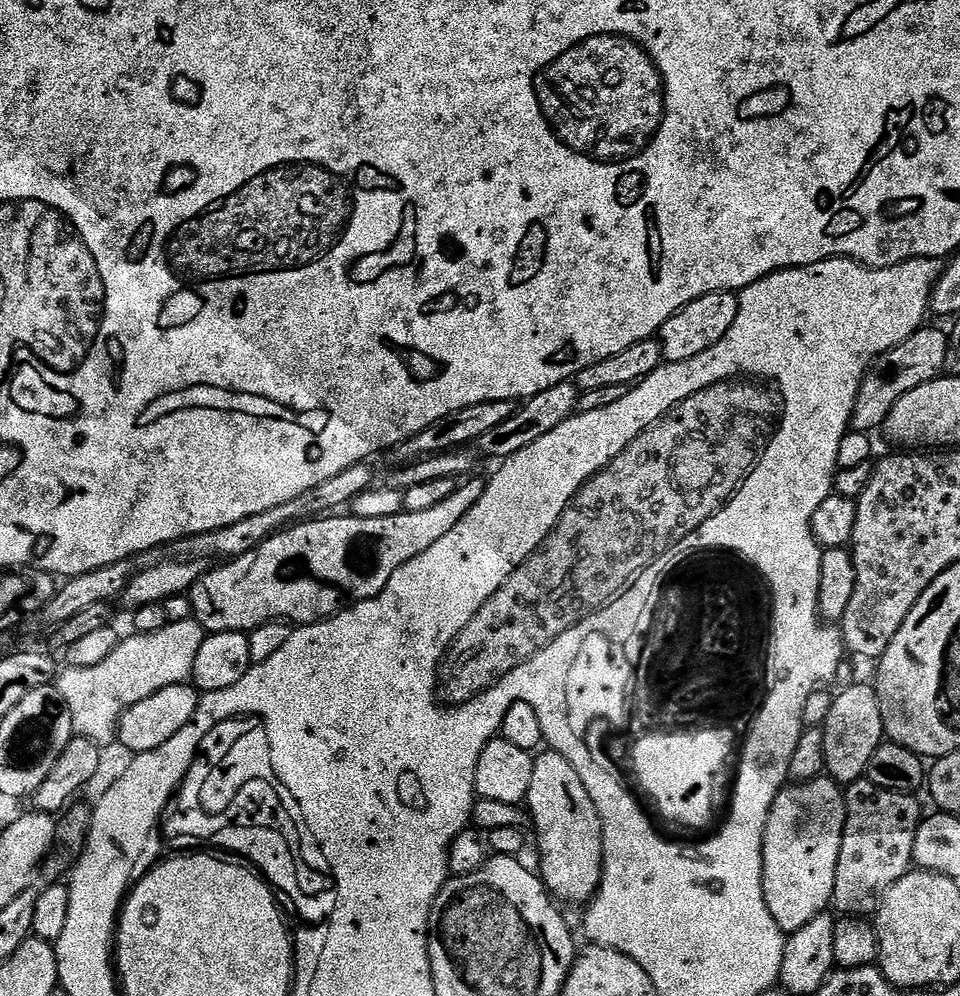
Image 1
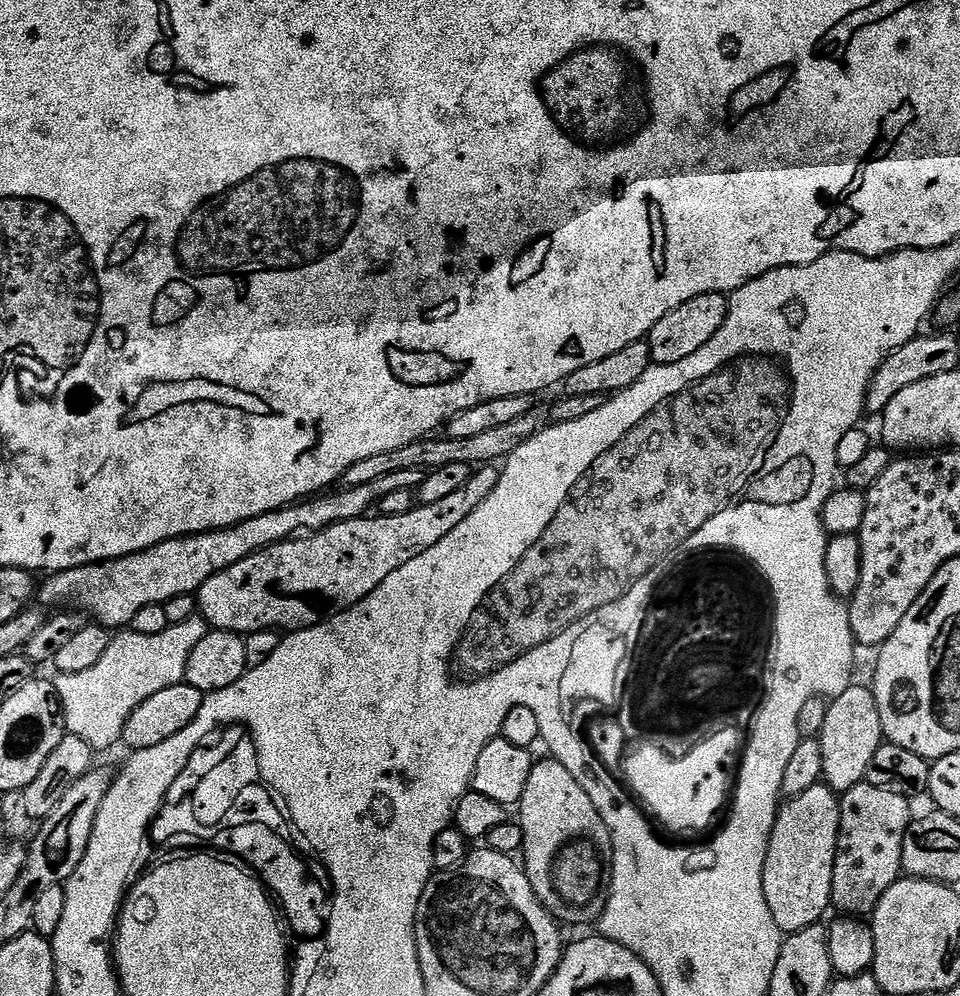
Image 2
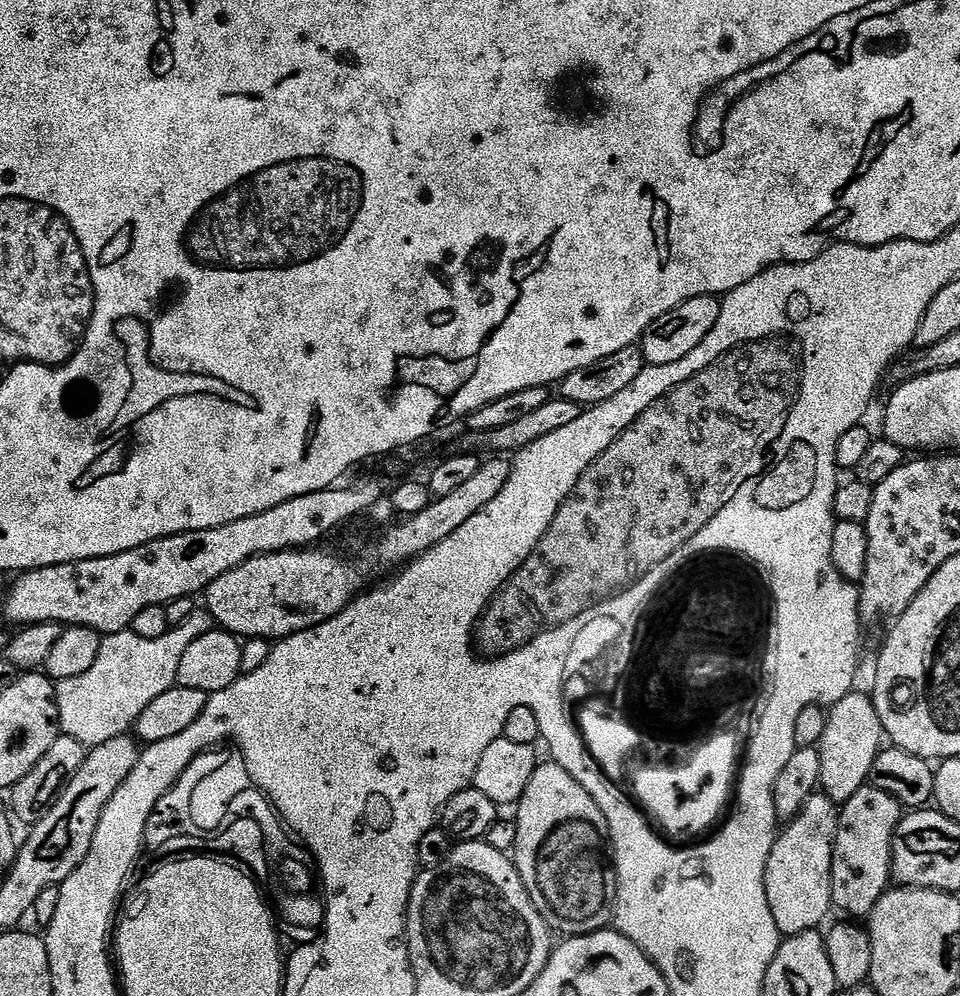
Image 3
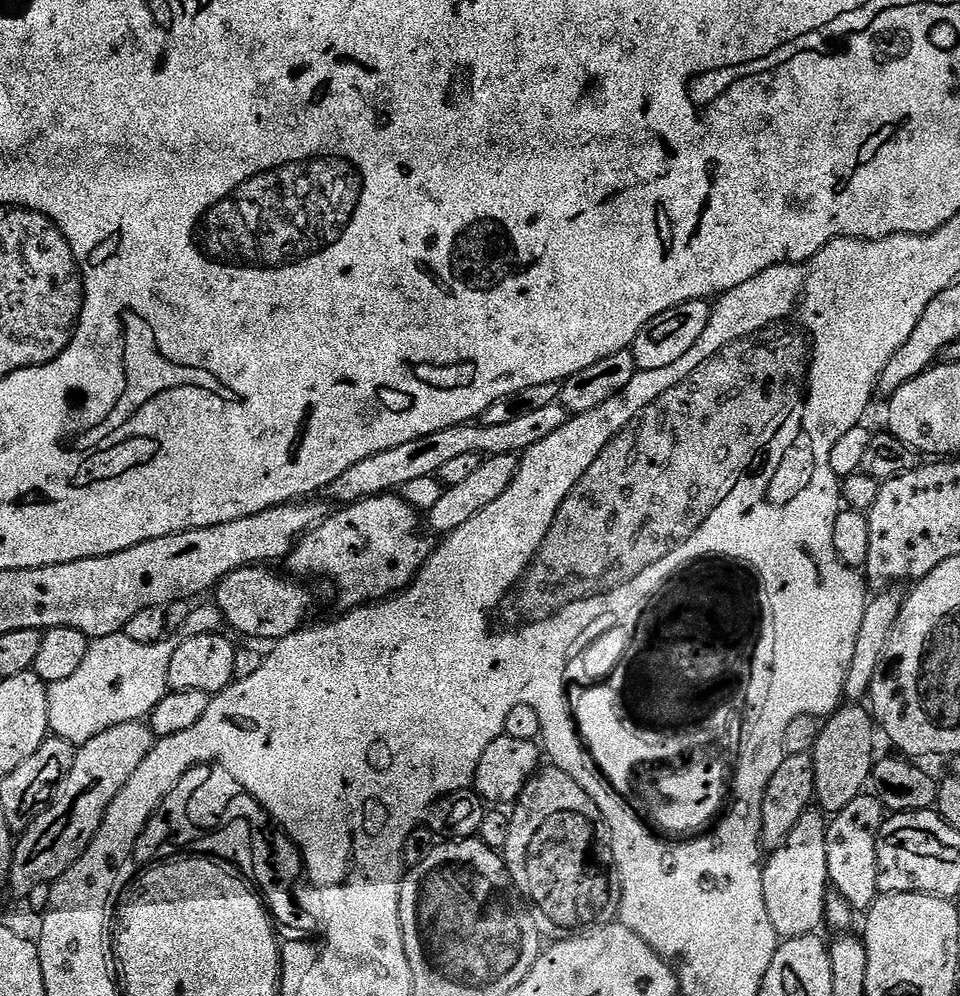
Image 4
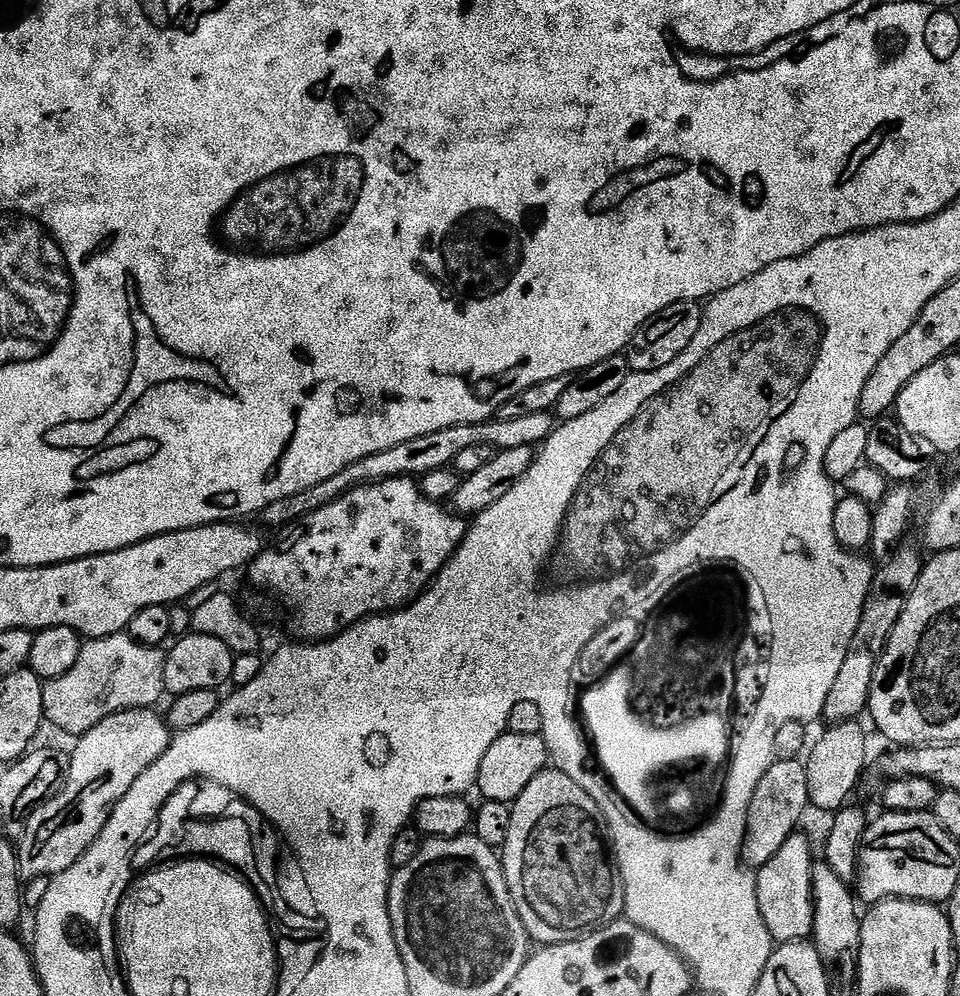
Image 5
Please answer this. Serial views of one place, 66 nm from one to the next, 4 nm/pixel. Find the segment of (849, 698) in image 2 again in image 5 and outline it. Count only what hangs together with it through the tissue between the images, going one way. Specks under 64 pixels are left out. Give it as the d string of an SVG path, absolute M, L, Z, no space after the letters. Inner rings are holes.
M848 720L844 724L831 725L820 741L811 745L806 756L808 766L808 802L813 809L835 814L849 803L852 791L860 784L864 763L868 760L868 736L863 723Z

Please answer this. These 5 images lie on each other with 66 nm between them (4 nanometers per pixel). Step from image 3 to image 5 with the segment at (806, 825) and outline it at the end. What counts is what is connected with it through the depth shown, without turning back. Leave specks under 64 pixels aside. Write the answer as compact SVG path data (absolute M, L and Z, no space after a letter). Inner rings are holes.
M800 830L793 832L786 842L782 842L782 850L778 850L778 854L774 854L774 858L756 872L758 910L762 914L762 922L766 922L766 930L770 930L777 945L808 940L812 935L816 909L816 901L812 898L814 859L812 844L802 833Z

